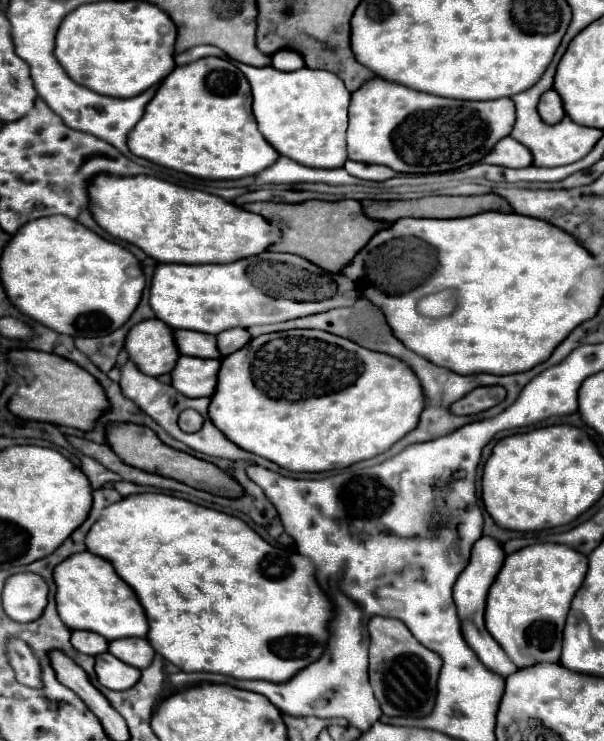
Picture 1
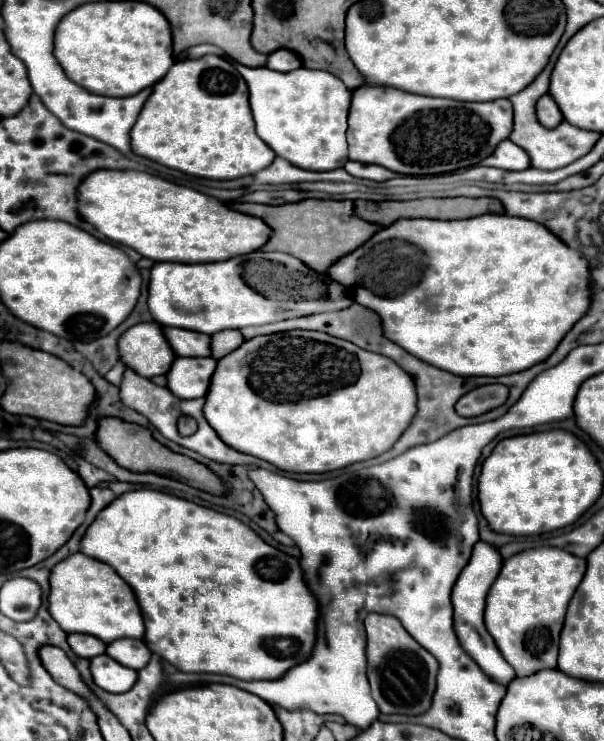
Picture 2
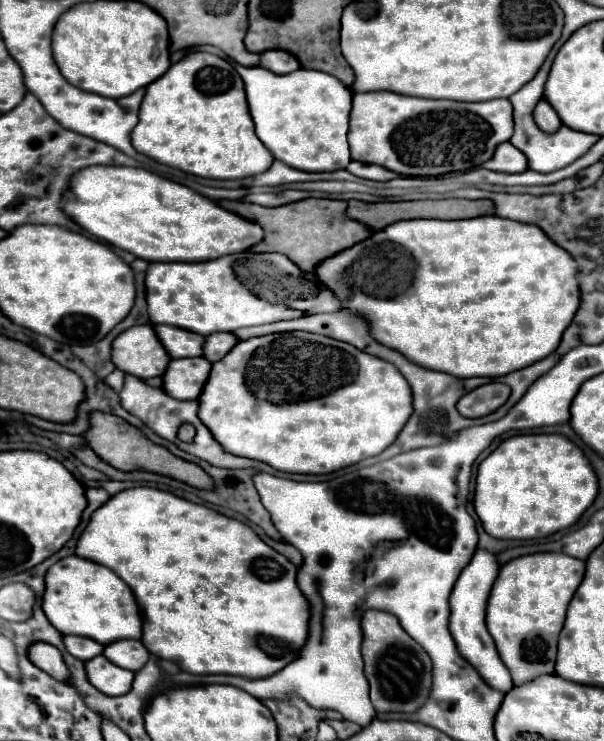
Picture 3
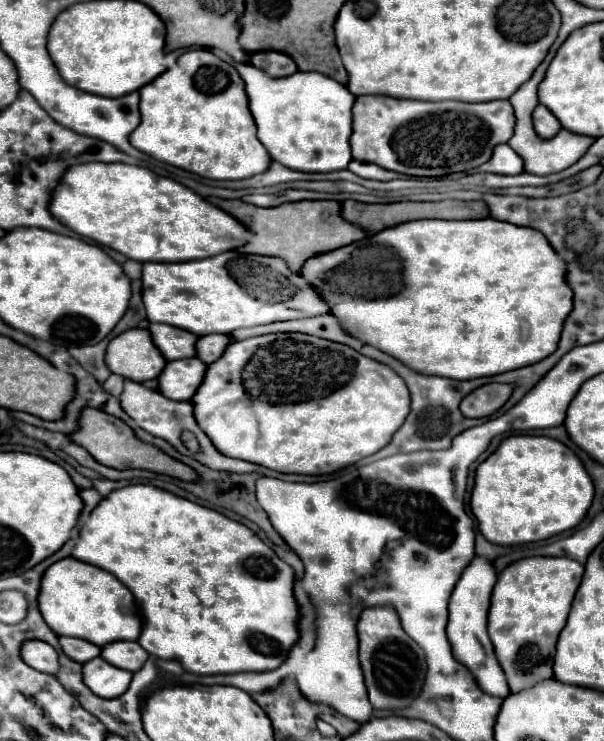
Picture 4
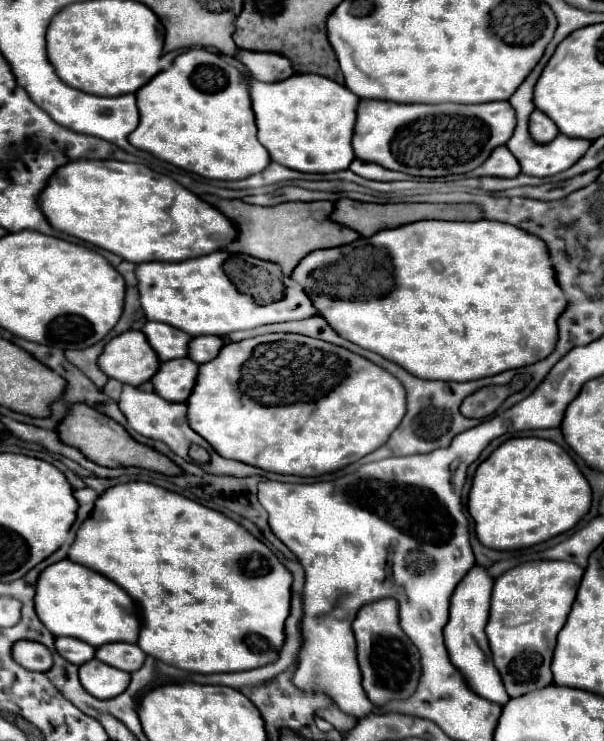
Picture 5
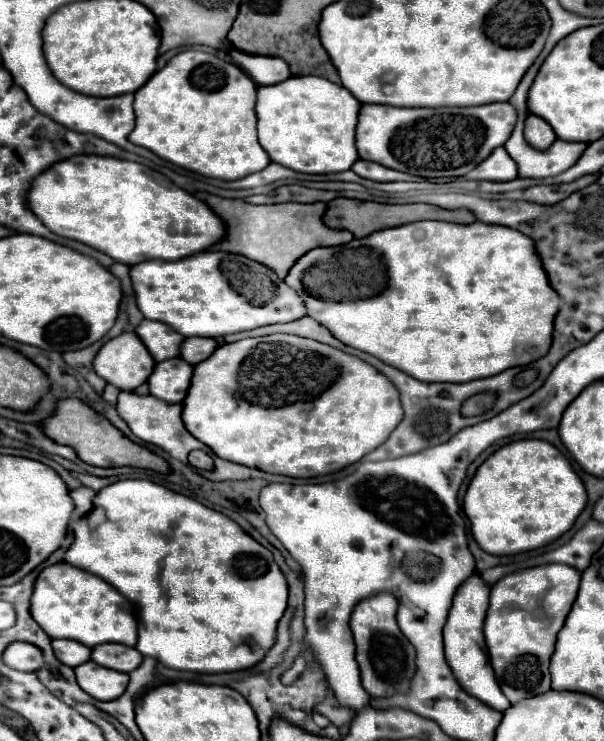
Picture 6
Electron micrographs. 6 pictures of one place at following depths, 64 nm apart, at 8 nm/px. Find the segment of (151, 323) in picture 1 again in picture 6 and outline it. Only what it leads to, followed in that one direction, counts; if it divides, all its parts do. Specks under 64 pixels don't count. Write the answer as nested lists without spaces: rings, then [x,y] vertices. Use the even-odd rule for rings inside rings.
[[[124,332],[108,340],[92,362],[94,372],[106,384],[126,392],[132,392],[144,384],[152,374],[154,364],[156,362],[134,332]]]

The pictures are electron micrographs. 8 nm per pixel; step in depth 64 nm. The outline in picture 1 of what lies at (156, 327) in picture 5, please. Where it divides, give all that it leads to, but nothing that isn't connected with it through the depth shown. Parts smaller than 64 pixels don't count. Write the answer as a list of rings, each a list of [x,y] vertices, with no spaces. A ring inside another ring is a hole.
[[[174,330],[174,342],[184,356],[198,356],[198,358],[220,358],[216,350],[216,336],[200,334],[194,330]]]

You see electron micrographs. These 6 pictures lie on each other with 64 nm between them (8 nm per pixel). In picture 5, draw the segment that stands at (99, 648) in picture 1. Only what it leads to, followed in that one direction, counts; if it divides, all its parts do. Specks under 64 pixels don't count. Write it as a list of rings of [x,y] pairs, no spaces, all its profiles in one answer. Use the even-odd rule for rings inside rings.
[[[56,638],[54,646],[56,646],[58,654],[60,654],[64,660],[68,660],[68,662],[72,662],[72,664],[76,664],[76,666],[80,666],[80,664],[92,660],[94,654],[96,654],[96,648],[88,646],[86,642],[80,642],[80,640],[76,640],[76,638]]]

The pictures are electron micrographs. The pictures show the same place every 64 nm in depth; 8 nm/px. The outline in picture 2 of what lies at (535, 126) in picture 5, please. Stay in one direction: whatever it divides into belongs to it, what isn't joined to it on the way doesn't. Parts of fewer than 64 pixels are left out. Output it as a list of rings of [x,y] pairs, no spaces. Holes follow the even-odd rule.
[[[544,94],[538,102],[536,102],[536,116],[538,116],[538,120],[540,120],[540,124],[544,126],[544,128],[556,128],[560,122],[562,122],[562,114],[560,114],[560,110],[558,110],[558,106],[554,104],[554,100],[548,96],[548,94]]]

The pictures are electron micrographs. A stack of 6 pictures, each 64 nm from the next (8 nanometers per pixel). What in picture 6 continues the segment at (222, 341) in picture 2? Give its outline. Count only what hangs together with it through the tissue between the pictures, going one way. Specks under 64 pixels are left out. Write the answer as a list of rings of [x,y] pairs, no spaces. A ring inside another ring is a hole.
[[[184,338],[182,346],[180,346],[180,358],[184,358],[188,364],[198,364],[202,360],[206,360],[214,348],[218,346],[216,340],[212,338]]]

